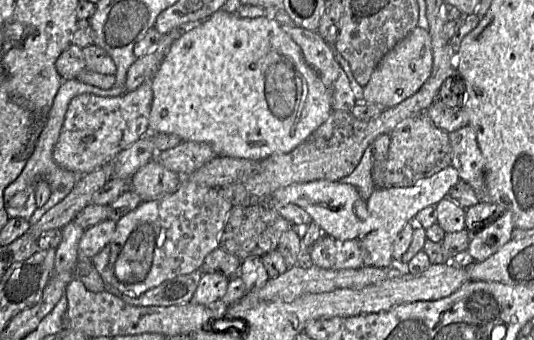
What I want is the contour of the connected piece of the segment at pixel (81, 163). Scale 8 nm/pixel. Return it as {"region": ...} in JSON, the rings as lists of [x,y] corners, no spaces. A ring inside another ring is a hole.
{"region":[[[152,77],[135,90],[117,97],[101,97],[85,93],[69,103],[53,159],[65,170],[82,176],[111,165],[115,157],[149,132],[149,114],[153,99]]]}

